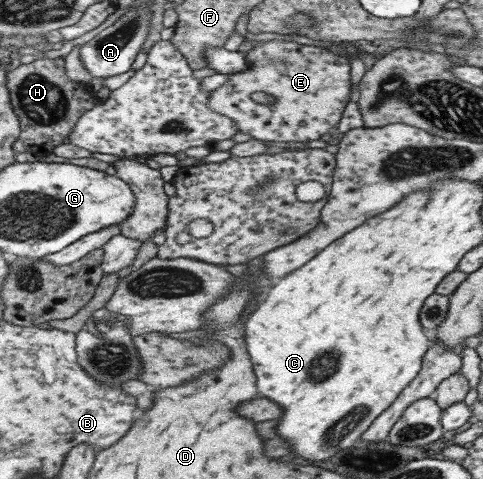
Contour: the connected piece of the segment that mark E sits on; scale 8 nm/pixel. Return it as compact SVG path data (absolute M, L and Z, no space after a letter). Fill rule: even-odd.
M273 39L263 41L260 45L254 45L252 49L246 51L245 60L247 60L247 69L234 74L230 73L227 83L211 90L209 99L207 99L208 109L235 121L237 131L248 133L253 139L265 142L299 141L299 143L303 143L303 141L315 141L323 133L327 133L331 127L336 127L344 107L351 97L349 61L345 57L323 47L299 45L299 43L285 41L285 39ZM257 91L271 95L276 98L276 101L271 105L260 105L253 102L249 95L257 93Z

